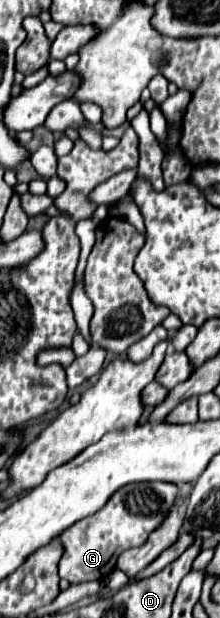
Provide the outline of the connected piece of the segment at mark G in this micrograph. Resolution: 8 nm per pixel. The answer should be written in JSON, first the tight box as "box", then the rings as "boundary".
{"box":[59,482,179,584],"boundary":[[[141,482],[117,490],[107,506],[75,522],[71,528],[67,528],[67,532],[61,534],[65,552],[59,562],[59,576],[71,584],[107,578],[115,570],[119,554],[129,548],[143,546],[149,534],[163,524],[177,500],[177,492],[179,488],[169,482]]]}

